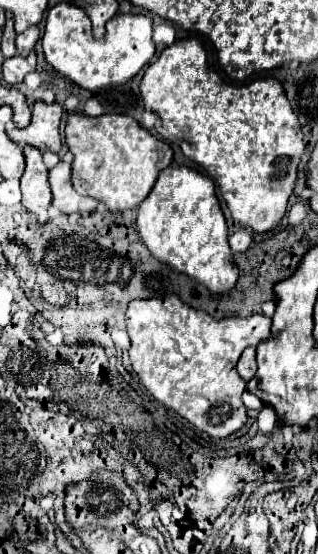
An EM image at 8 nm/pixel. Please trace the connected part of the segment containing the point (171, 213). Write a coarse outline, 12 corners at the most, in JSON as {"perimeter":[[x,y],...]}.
{"perimeter":[[161,170],[137,228],[163,264],[235,286],[211,178]]}

